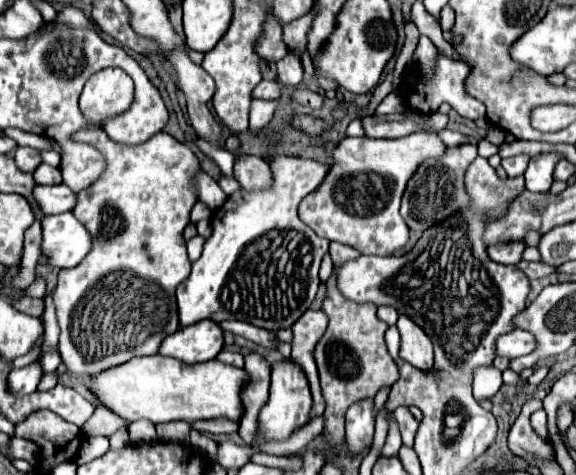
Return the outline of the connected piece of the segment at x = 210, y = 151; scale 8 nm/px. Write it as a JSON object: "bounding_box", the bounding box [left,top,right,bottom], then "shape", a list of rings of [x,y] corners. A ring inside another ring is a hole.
{"bounding_box":[196,139,234,177],"shape":[[[198,139],[196,144],[205,155],[213,159],[223,174],[234,177],[234,155],[231,152],[223,148],[213,148],[209,143],[201,139]]]}

